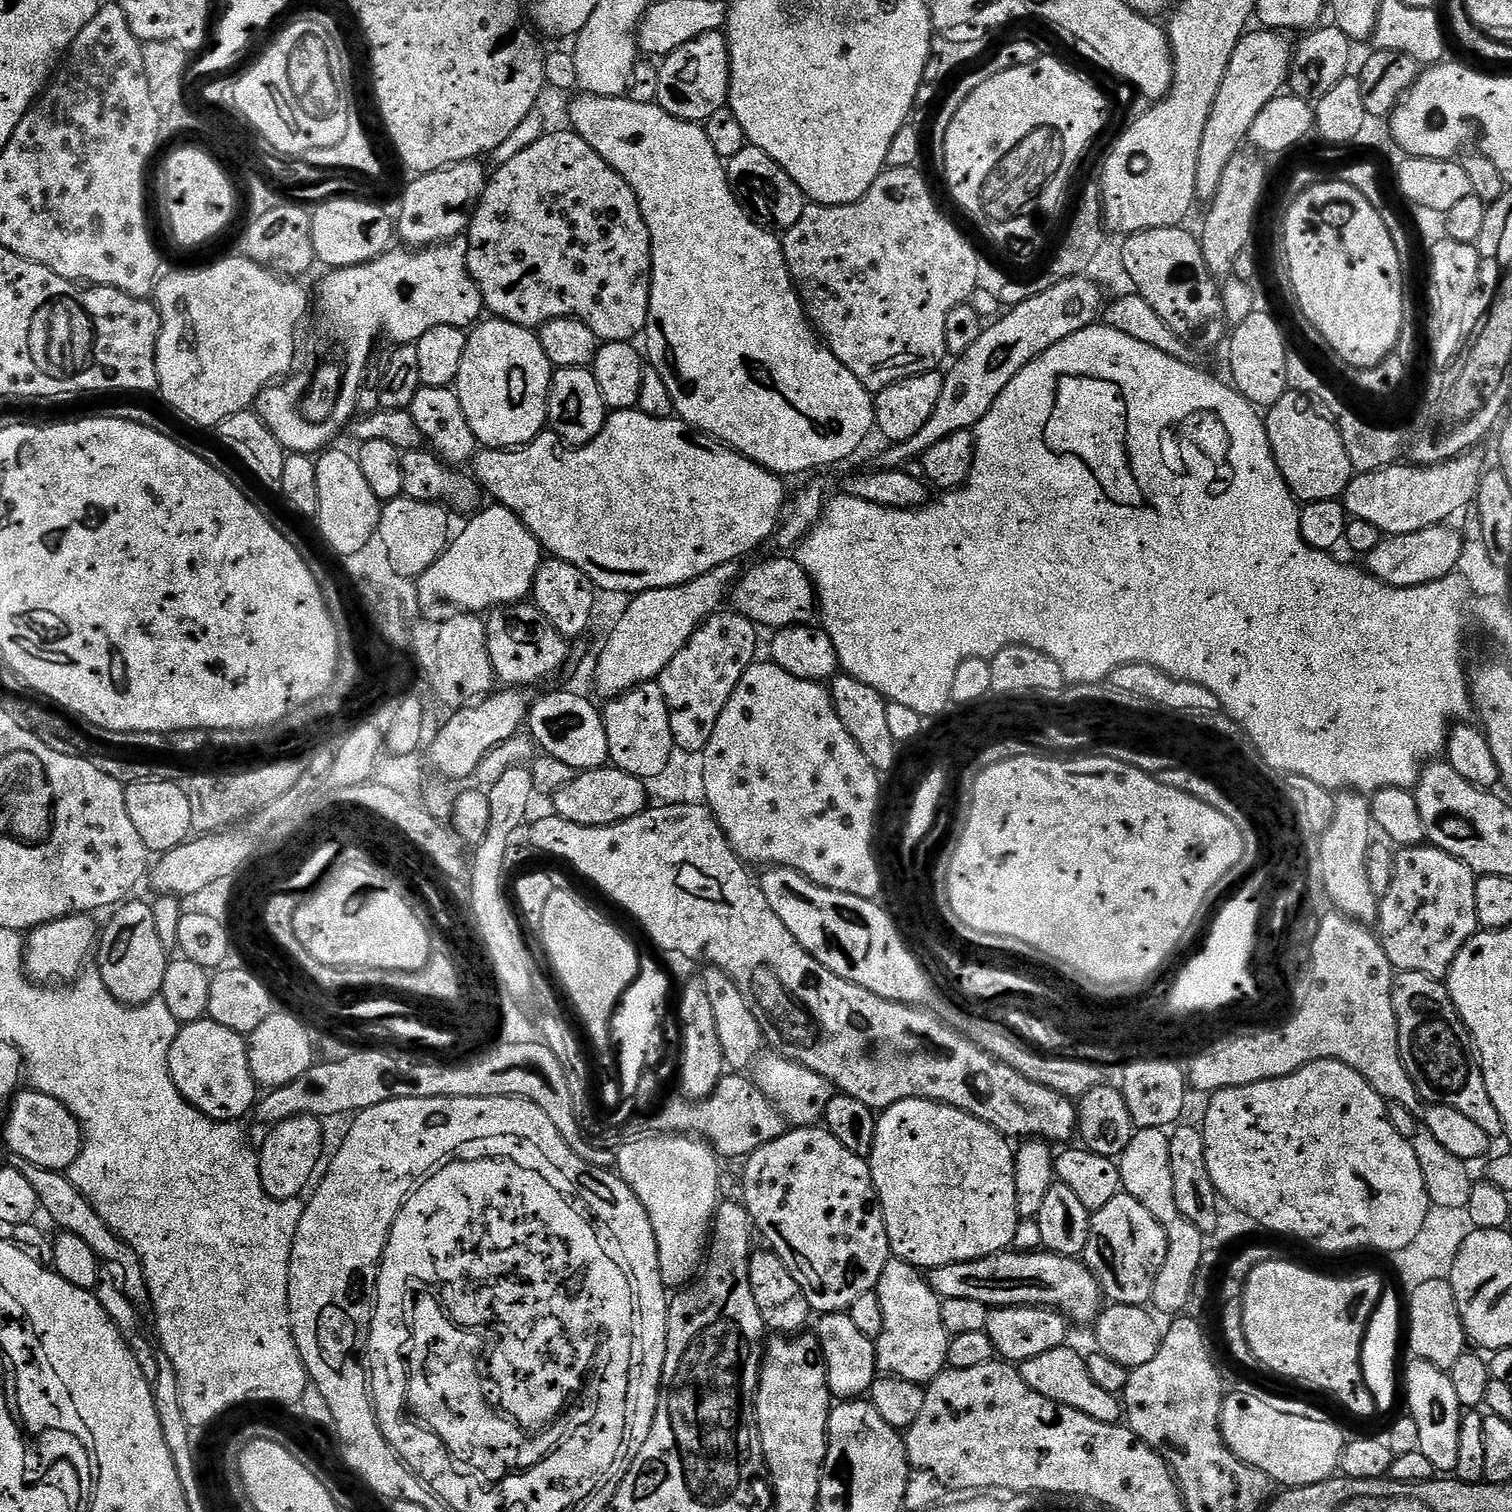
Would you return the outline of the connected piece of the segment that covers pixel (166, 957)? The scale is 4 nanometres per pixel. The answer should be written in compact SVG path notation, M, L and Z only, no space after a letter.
M125 903L112 920L108 949L100 960L98 972L117 1000L135 1006L157 999L163 993L170 965L170 951L162 946L151 903L132 903Z

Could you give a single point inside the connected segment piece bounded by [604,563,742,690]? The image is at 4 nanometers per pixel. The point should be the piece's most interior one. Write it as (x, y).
(657, 626)

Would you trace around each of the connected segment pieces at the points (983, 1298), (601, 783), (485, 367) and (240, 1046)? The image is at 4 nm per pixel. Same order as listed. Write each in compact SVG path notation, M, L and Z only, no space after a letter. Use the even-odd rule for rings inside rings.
M1009 1250L999 1252L997 1256L987 1256L981 1260L972 1260L968 1264L947 1264L945 1268L935 1269L930 1283L937 1293L953 1300L978 1300L989 1306L1047 1306L1053 1310L1063 1310L1076 1316L1095 1317L1101 1311L1100 1284L1096 1276L1080 1260L1072 1256L1059 1256L1056 1250L1037 1250L1035 1252L1017 1252Z
M605 766L603 768L590 768L581 771L571 783L555 789L553 796L556 797L553 798L552 804L556 807L555 815L559 819L573 820L580 824L602 824L607 826L634 818L639 812L644 811L650 804L648 794L650 798L649 785L643 779L640 779L632 773L628 773L624 769L615 766Z
M488 318L476 330L470 336L470 352L476 355L476 364L480 367L476 376L480 408L466 412L467 419L474 422L476 438L481 445L488 444L484 446L492 450L522 448L545 431L554 365L539 335L531 328Z
M205 1018L185 1023L170 1050L168 1061L172 1079L189 1100L209 1100L222 1111L229 1112L232 1115L229 1117L244 1118L240 1116L246 1115L251 1108L253 1111L258 1104L258 1081L252 1072L248 1045L245 1033L224 1026L214 1019Z

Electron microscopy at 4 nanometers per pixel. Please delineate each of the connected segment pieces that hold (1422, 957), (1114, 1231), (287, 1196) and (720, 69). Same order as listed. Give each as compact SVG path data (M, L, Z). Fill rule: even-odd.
M1417 844L1405 851L1408 852L1404 856L1408 869L1394 888L1396 913L1392 916L1392 936L1385 935L1383 941L1397 969L1444 978L1481 927L1482 884L1478 873L1455 851L1431 848L1430 844Z
M1121 1194L1107 1201L1104 1208L1104 1248L1108 1251L1108 1260L1112 1263L1112 1272L1116 1275L1116 1284L1120 1287L1123 1303L1147 1305L1148 1300L1157 1295L1160 1271L1170 1264L1168 1252L1168 1232L1162 1221L1156 1217L1151 1203L1145 1202L1135 1194Z
M319 1115L292 1116L275 1125L260 1152L260 1173L273 1199L295 1200L303 1197L320 1159L324 1156L324 1124Z
M703 36L663 57L655 99L671 116L707 122L714 113L726 107L725 101L730 96L730 48L723 39L716 39L720 38Z

